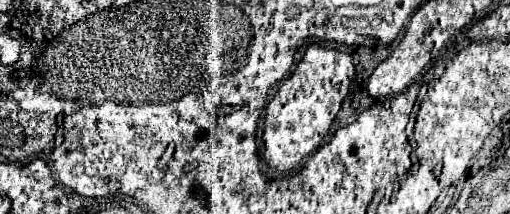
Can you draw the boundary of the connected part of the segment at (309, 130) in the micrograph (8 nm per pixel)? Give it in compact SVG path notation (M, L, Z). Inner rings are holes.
M309 43L303 51L301 61L295 65L293 73L279 87L279 91L265 105L265 129L263 129L263 161L265 165L279 173L295 171L305 157L313 155L321 141L329 135L335 115L355 79L355 65L349 53L329 49L319 43Z

